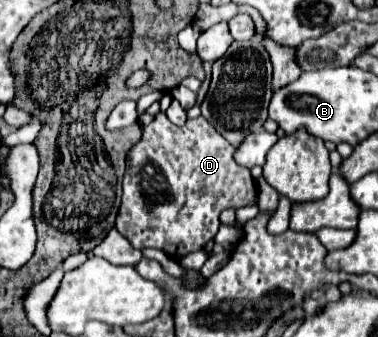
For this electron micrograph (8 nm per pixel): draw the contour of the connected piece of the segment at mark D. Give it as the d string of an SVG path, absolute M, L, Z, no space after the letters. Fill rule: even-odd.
M158 112L154 120L144 126L140 142L136 142L126 154L124 194L116 218L116 230L120 230L134 248L160 248L172 258L182 258L190 252L202 250L204 244L216 236L220 224L218 216L222 210L258 204L258 190L250 170L236 166L236 162L232 162L232 154L234 146L218 134L204 116L188 120L184 126L172 126L168 116Z

